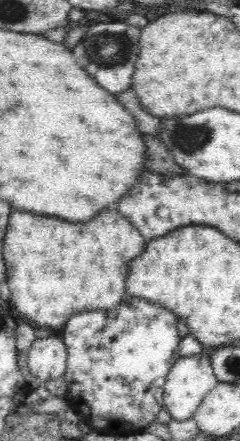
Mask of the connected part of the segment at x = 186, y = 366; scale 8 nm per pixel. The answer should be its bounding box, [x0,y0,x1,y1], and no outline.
[163,355,219,420]

